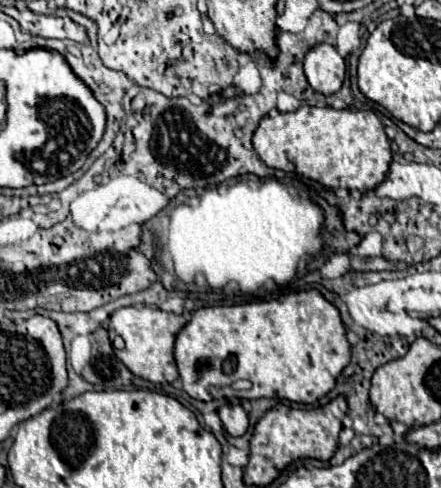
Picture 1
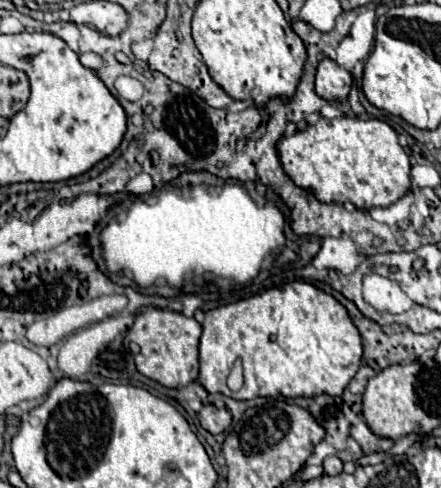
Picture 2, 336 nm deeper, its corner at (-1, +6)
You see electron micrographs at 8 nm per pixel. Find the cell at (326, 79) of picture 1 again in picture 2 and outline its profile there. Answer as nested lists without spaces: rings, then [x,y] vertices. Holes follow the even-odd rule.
[[[325,58],[317,68],[315,92],[327,102],[345,102],[353,84],[351,72],[341,68],[337,62]]]

